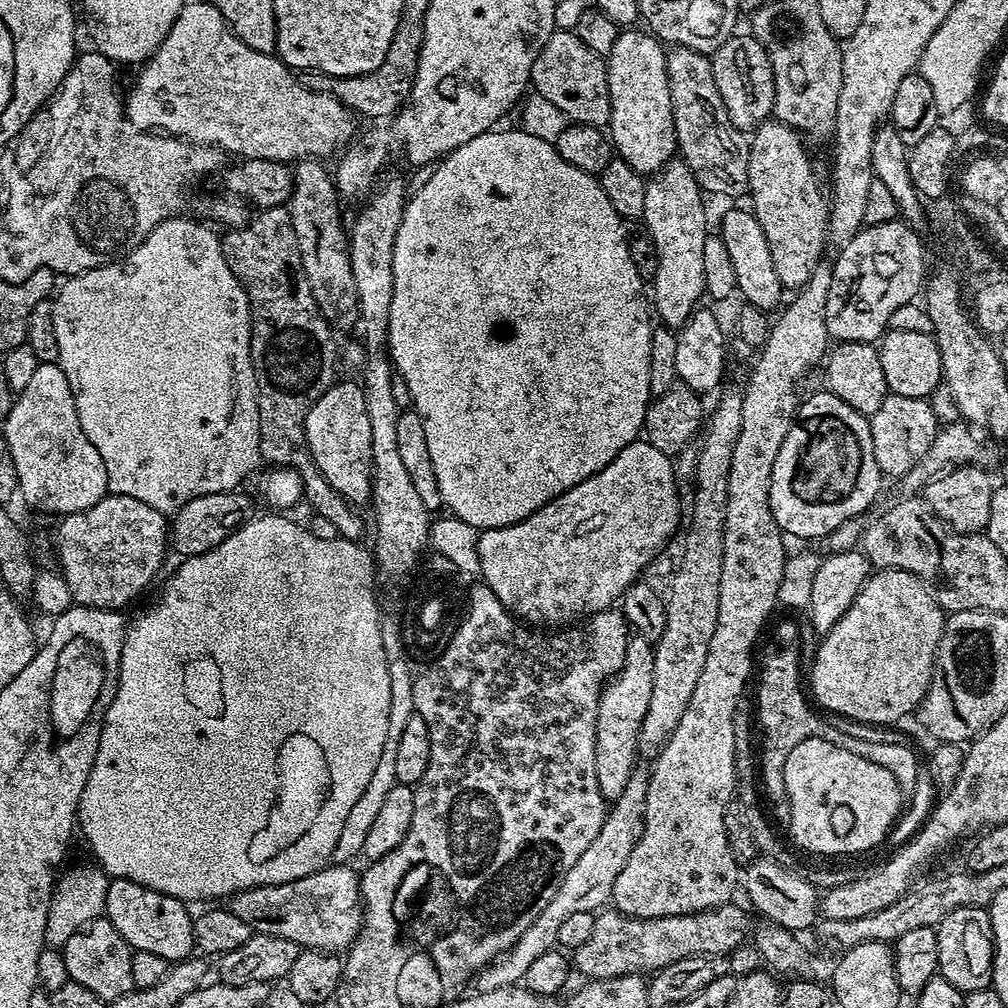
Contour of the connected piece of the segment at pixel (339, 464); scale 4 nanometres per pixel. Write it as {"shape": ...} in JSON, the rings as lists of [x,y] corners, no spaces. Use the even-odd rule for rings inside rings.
{"shape":[[[342,380],[333,382],[306,414],[306,442],[322,478],[349,504],[367,505],[372,499],[370,414],[366,414],[363,387],[357,381]]]}

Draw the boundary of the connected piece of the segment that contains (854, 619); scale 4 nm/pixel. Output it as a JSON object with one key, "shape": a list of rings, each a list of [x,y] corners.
{"shape":[[[882,568],[873,571],[872,575],[868,577],[868,581],[862,586],[858,598],[854,598],[850,610],[846,610],[846,614],[842,614],[842,618],[838,618],[834,630],[827,632],[819,641],[820,649],[817,650],[816,661],[812,664],[812,692],[816,695],[817,700],[815,703],[821,709],[829,708],[830,711],[837,712],[838,715],[845,716],[848,720],[861,720],[864,724],[892,724],[895,720],[910,715],[911,712],[913,715],[919,709],[921,702],[924,701],[926,690],[932,681],[932,663],[936,657],[938,642],[942,638],[945,619],[944,609],[938,606],[938,602],[928,591],[926,585],[914,574],[903,572],[897,568]]]}

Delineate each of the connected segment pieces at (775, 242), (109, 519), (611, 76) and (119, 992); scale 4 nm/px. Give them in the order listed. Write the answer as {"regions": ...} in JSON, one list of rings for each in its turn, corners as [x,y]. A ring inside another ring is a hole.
{"regions":[[[[769,118],[765,120],[764,123],[761,124],[759,128],[756,129],[754,135],[751,137],[750,147],[748,150],[748,153],[750,154],[750,162],[748,163],[748,192],[750,193],[750,197],[752,196],[752,204],[750,203],[750,211],[752,211],[754,215],[758,218],[758,226],[762,226],[762,234],[766,234],[766,242],[770,242],[770,258],[774,258],[774,271],[776,271],[776,273],[778,274],[778,282],[783,288],[785,288],[785,290],[799,290],[804,287],[804,284],[810,278],[810,274],[814,274],[814,270],[818,266],[818,262],[825,255],[824,244],[826,248],[826,241],[829,239],[828,209],[830,207],[830,204],[829,204],[829,201],[826,199],[826,188],[825,188],[825,185],[824,185],[824,188],[822,185],[820,185],[820,180],[818,177],[816,177],[816,168],[814,165],[812,165],[812,160],[810,157],[808,157],[807,150],[804,149],[804,144],[806,145],[806,140],[805,140],[805,137],[801,135],[801,133],[796,132],[790,126],[786,126],[785,124],[780,123],[780,121],[775,118]]],[[[111,494],[104,496],[94,506],[90,506],[85,512],[71,512],[70,515],[63,517],[59,521],[60,525],[56,528],[56,556],[60,559],[60,567],[58,572],[62,577],[63,587],[68,587],[68,592],[73,596],[75,603],[82,608],[107,608],[109,610],[124,610],[127,609],[127,604],[131,602],[135,596],[140,596],[148,588],[156,572],[159,570],[162,564],[162,556],[164,552],[167,553],[168,541],[170,538],[170,526],[165,516],[158,510],[154,510],[152,506],[148,506],[146,503],[137,500],[136,498],[130,498],[129,496],[113,496]]],[[[636,30],[621,31],[620,36],[614,42],[614,50],[610,50],[606,57],[608,65],[608,93],[610,94],[610,110],[612,111],[612,119],[610,121],[610,135],[614,145],[614,152],[617,157],[626,162],[630,162],[630,166],[634,166],[634,170],[638,170],[640,175],[648,178],[667,166],[668,161],[677,155],[676,131],[674,130],[674,114],[672,113],[672,103],[670,102],[670,86],[668,85],[668,58],[666,48],[661,41],[657,40],[651,32],[641,30],[641,32],[632,32]]],[[[106,918],[85,924],[70,942],[62,949],[68,978],[86,986],[86,990],[94,990],[98,998],[105,1002],[122,998],[134,989],[134,974],[130,971],[133,948],[130,947],[114,930],[114,926]]]]}

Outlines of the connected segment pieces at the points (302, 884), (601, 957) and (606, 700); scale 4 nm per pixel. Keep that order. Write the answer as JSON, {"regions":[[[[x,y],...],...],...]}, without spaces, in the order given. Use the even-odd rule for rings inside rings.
{"regions":[[[[343,863],[325,866],[309,876],[285,884],[267,884],[235,892],[230,898],[230,910],[261,936],[290,938],[304,950],[347,953],[362,927],[360,876]]],[[[736,902],[721,904],[719,908],[709,908],[706,912],[691,912],[685,916],[663,916],[653,920],[639,920],[637,916],[625,916],[615,910],[604,910],[596,916],[594,930],[587,942],[574,949],[574,968],[589,981],[609,980],[619,976],[639,976],[641,974],[655,974],[661,968],[670,966],[670,962],[678,962],[682,958],[691,956],[724,956],[732,952],[740,943],[750,928],[750,920],[744,917],[742,909]]],[[[633,635],[628,642],[624,665],[604,686],[598,702],[598,718],[596,719],[596,741],[594,742],[594,774],[598,774],[598,790],[605,801],[611,802],[626,790],[626,782],[630,782],[630,774],[638,766],[636,752],[641,751],[640,731],[642,718],[646,718],[646,710],[650,707],[650,694],[654,690],[654,647],[644,636]]]]}

